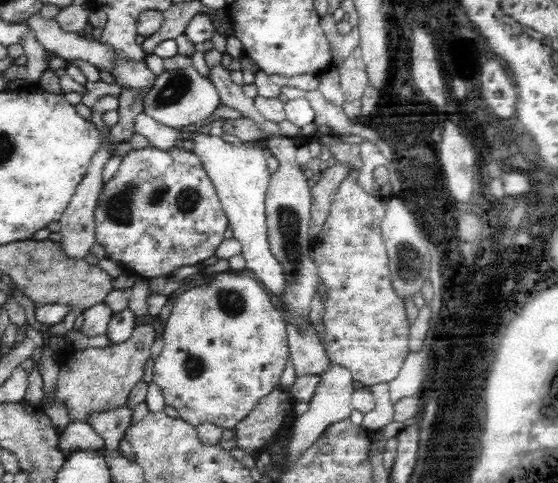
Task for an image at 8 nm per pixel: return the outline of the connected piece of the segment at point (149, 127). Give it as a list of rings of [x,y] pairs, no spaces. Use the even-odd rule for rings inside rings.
[[[143,112],[135,117],[135,133],[144,135],[149,146],[157,147],[161,151],[169,151],[171,147],[179,146],[187,136],[179,129],[157,123]]]

